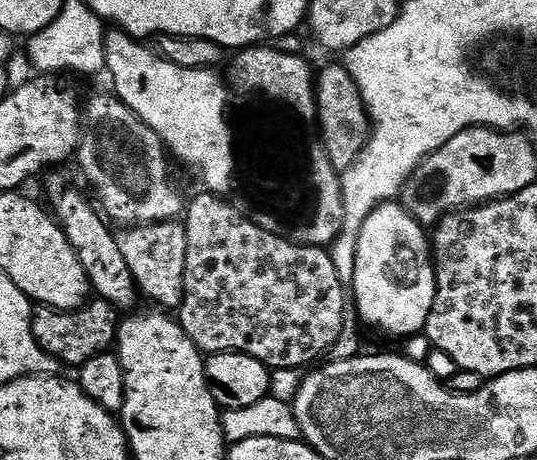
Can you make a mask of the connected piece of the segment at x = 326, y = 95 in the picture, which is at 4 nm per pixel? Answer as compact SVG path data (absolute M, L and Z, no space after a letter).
M342 62L331 63L323 72L318 72L315 96L319 106L317 127L319 131L323 130L321 139L327 148L327 155L336 171L348 171L371 138L371 121L367 118L367 107L363 104L361 93Z

